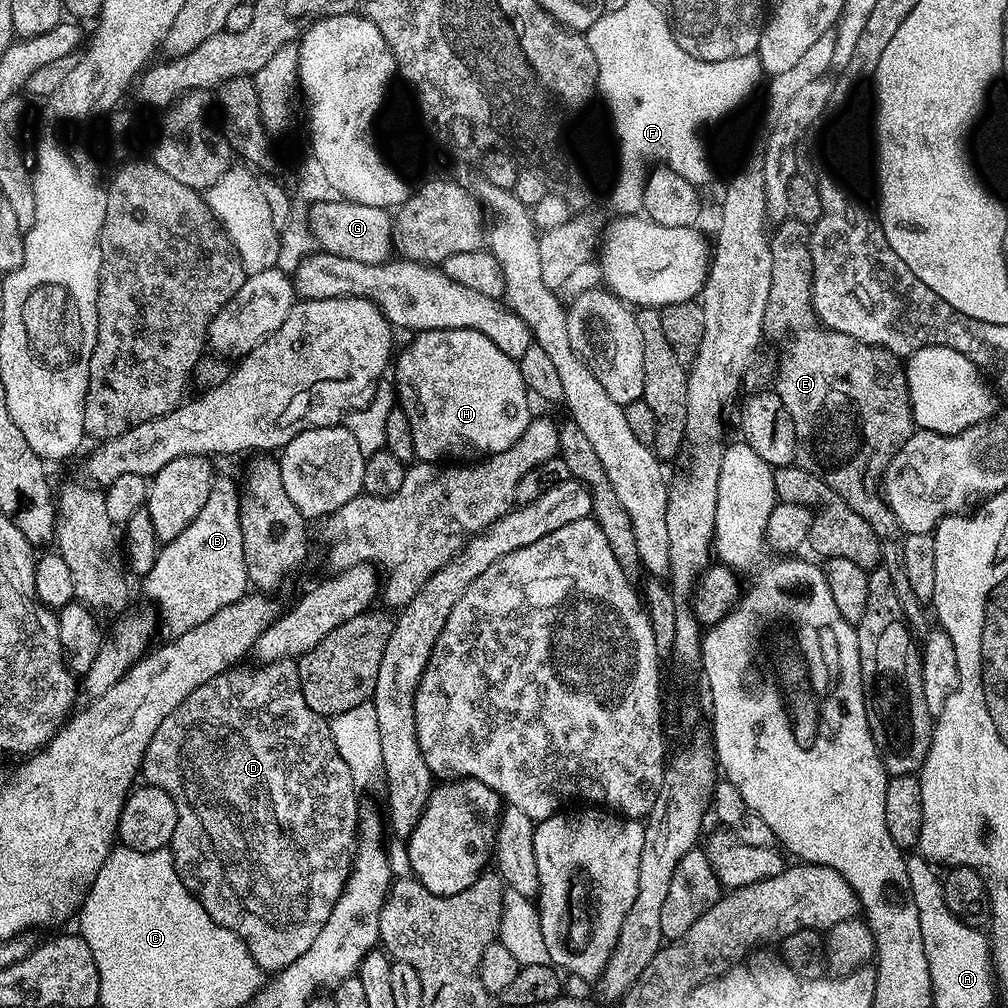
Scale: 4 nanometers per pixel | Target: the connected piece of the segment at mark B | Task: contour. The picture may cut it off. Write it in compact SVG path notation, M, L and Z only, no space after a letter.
M217 475L210 486L210 494L206 497L206 506L198 510L198 518L166 545L163 545L150 569L150 574L142 577L144 592L153 600L161 625L169 628L172 636L181 636L186 630L193 629L206 618L218 614L231 604L237 604L249 591L246 558L242 554L242 526L240 525L240 498L242 492L228 476Z

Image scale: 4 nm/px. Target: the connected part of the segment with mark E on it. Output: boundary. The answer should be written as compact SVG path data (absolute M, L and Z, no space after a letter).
M793 218L783 221L777 232L771 233L770 258L770 298L766 302L764 315L765 337L780 344L780 369L776 372L774 391L782 398L782 406L794 421L796 435L795 463L810 470L830 490L834 490L848 503L850 510L862 514L866 522L878 534L880 539L880 558L882 567L889 572L894 581L894 590L898 593L898 602L902 605L904 617L908 626L917 637L928 635L930 625L928 616L924 613L925 601L914 594L910 586L910 578L906 575L906 553L902 551L906 535L900 527L898 518L888 508L883 495L878 491L878 485L884 479L886 466L898 450L912 437L914 421L912 419L912 403L908 389L908 373L901 357L885 348L876 348L873 344L862 342L850 334L834 332L824 327L812 309L812 249L810 247L811 227Z

